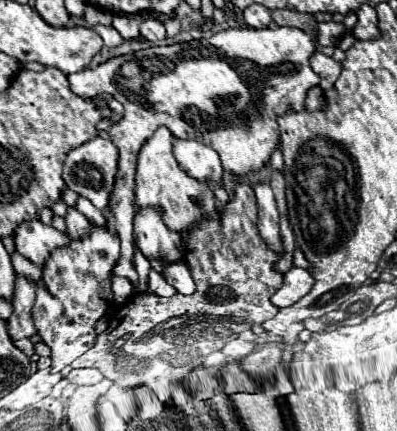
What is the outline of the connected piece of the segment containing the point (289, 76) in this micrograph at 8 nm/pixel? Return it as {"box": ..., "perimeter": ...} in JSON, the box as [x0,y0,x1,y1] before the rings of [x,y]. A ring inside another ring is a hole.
{"box":[68,26,320,290],"perimeter":[[[274,26],[272,28],[226,28],[222,32],[216,32],[202,40],[192,40],[184,44],[172,44],[172,46],[154,46],[148,50],[140,50],[134,54],[124,54],[110,58],[96,68],[84,68],[76,74],[68,76],[72,92],[76,96],[88,96],[96,98],[100,94],[110,94],[114,100],[118,100],[124,106],[124,118],[110,126],[108,134],[110,140],[116,142],[116,148],[120,152],[118,158],[118,172],[116,172],[116,184],[110,196],[110,216],[106,222],[106,228],[110,232],[116,232],[120,236],[120,260],[116,262],[116,268],[112,270],[112,276],[126,276],[134,282],[138,290],[138,274],[134,268],[134,236],[132,236],[132,222],[134,222],[134,174],[136,174],[136,156],[142,148],[142,144],[160,128],[166,126],[174,138],[192,138],[208,144],[214,148],[220,156],[222,168],[226,172],[232,172],[234,176],[248,174],[252,170],[260,170],[268,160],[272,150],[280,142],[278,132],[278,114],[286,114],[288,110],[298,110],[300,100],[306,98],[306,92],[312,86],[320,84],[320,76],[310,68],[310,56],[316,52],[316,38],[314,34],[308,34],[298,28],[284,28]],[[190,112],[190,120],[184,118],[184,114]]]}

